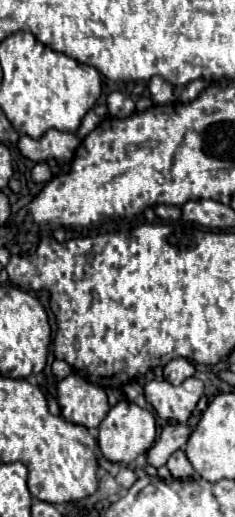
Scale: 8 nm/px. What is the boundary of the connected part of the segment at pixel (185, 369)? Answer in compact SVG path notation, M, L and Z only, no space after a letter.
M174 359L164 367L164 379L172 385L180 385L184 379L194 375L194 365L188 359Z

